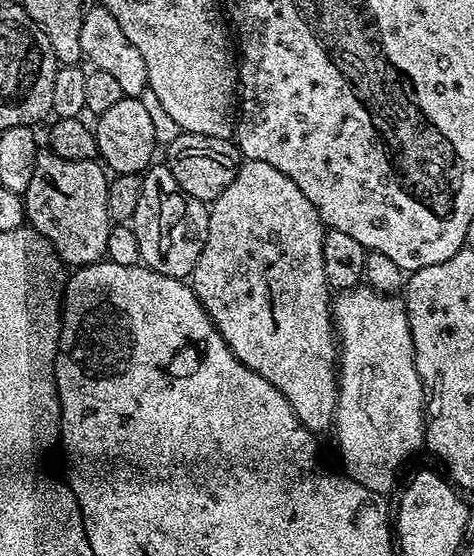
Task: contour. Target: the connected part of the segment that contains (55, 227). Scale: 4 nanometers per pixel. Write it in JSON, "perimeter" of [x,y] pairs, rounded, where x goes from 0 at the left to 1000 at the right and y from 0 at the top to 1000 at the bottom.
{"perimeter":[[[97,266],[93,273],[74,275],[72,300],[68,302],[68,324],[59,324],[59,338],[51,351],[51,392],[65,414],[84,417],[84,424],[93,424],[93,432],[101,432],[101,439],[110,439],[114,455],[122,459],[122,466],[141,480],[162,482],[167,478],[192,478],[198,471],[213,471],[224,464],[224,441],[228,439],[228,417],[236,405],[228,388],[228,326],[226,308],[219,304],[217,293],[207,288],[135,288],[127,281],[118,281],[114,272]]]}

